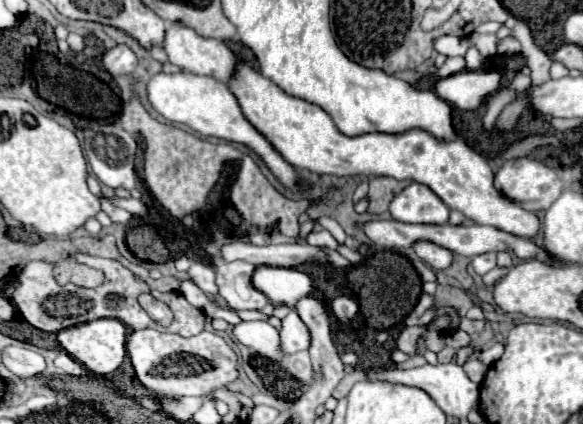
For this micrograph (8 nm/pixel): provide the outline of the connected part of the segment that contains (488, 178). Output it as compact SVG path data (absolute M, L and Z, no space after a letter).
M238 61L228 89L238 99L242 115L250 121L270 145L296 169L308 169L320 175L386 175L394 179L412 179L428 185L450 209L464 213L476 225L492 225L516 237L536 237L540 219L536 213L522 209L494 187L494 173L484 157L480 157L462 139L444 143L426 131L412 129L400 135L368 133L360 137L342 135L330 115L318 105L284 93L270 79L262 77L246 63Z

